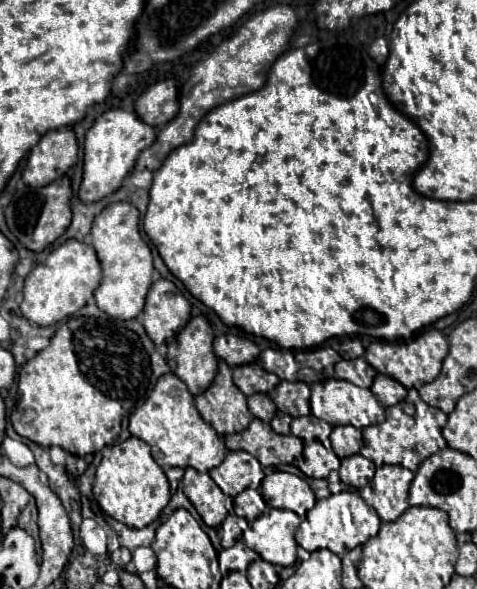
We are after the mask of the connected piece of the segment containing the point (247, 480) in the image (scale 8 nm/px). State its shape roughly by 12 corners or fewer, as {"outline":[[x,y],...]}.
{"outline":[[243,450],[229,452],[209,476],[229,496],[259,489],[265,474]]}

